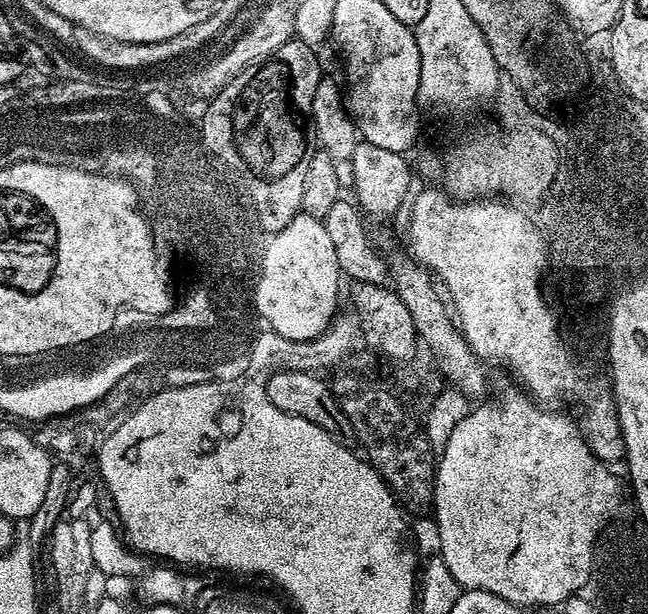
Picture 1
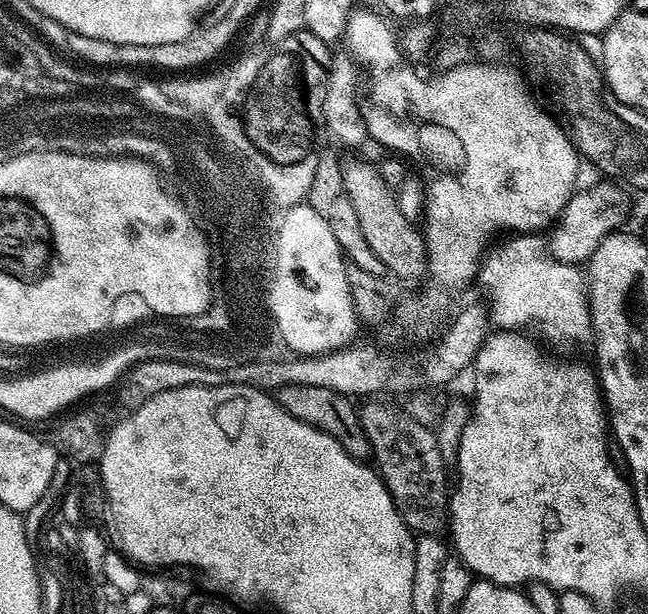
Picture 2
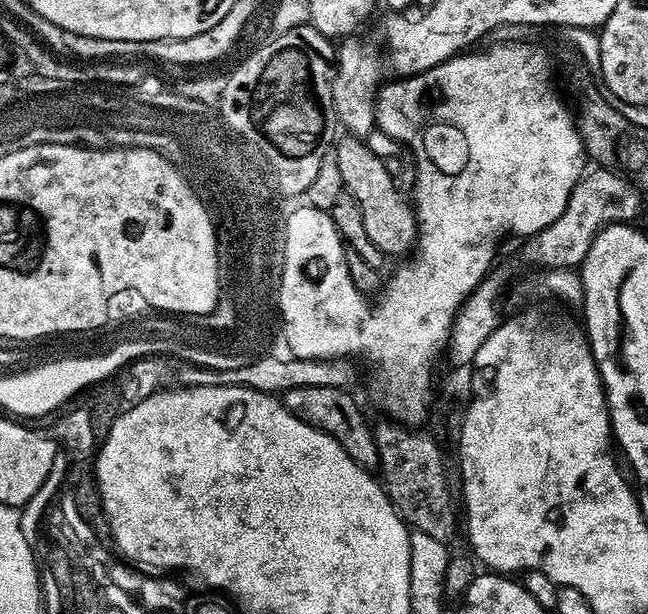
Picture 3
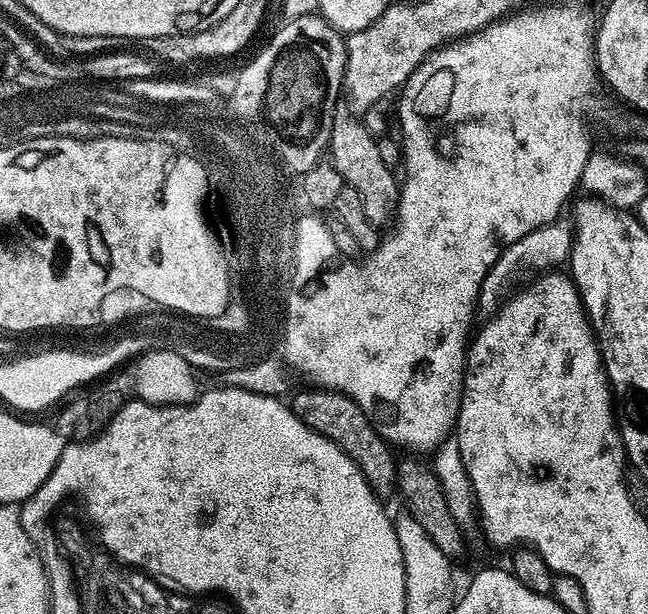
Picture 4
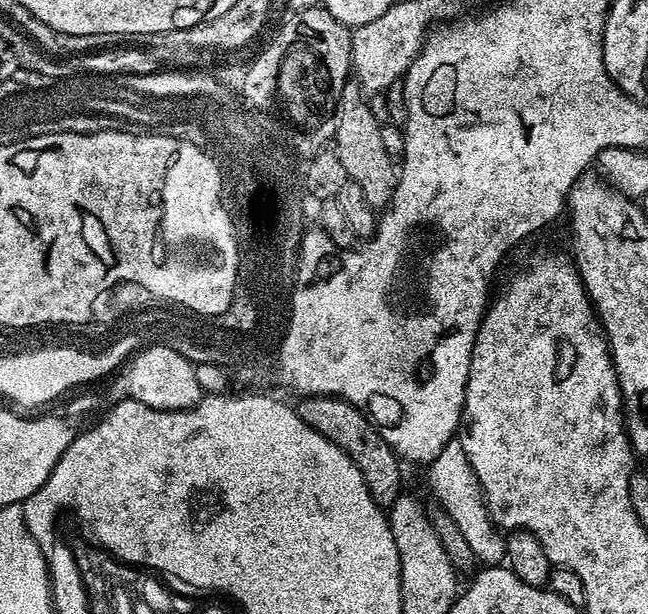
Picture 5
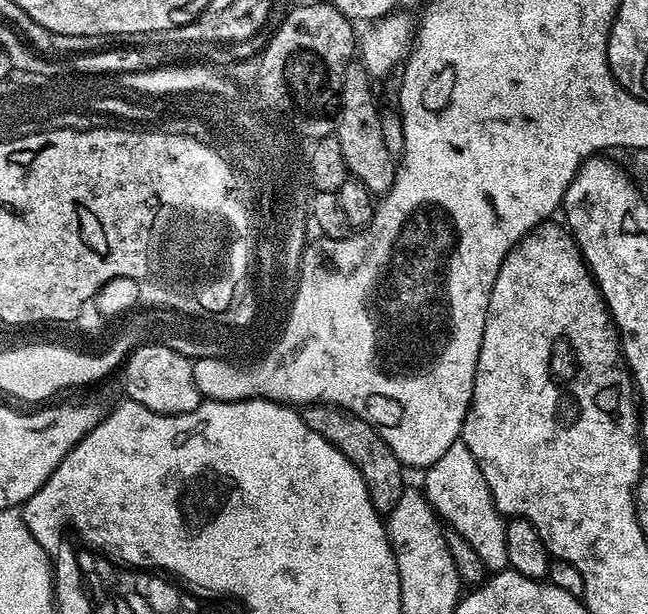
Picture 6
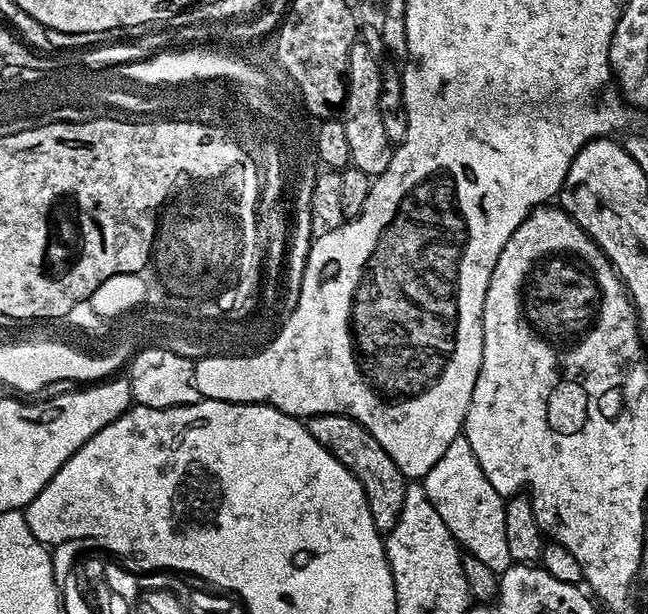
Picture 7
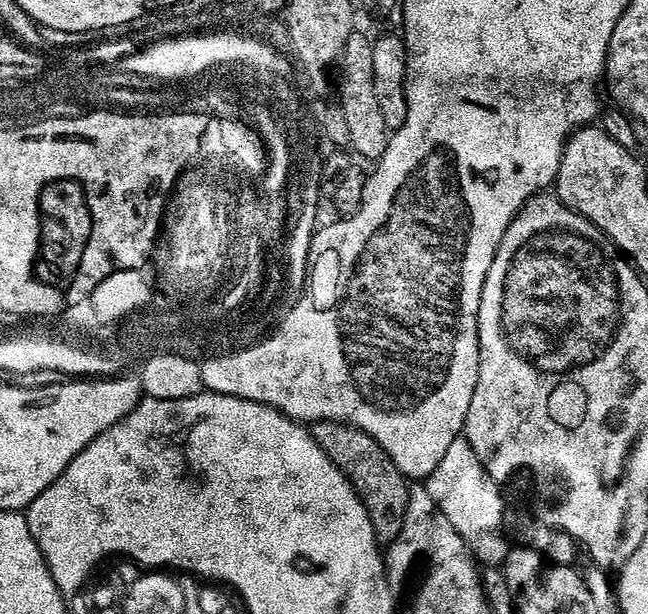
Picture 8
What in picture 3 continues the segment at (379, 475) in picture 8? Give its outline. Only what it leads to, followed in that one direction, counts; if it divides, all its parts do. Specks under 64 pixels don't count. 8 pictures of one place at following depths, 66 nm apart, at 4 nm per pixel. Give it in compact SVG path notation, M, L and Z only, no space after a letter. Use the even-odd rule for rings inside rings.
M298 386L296 389L286 389L282 392L282 406L294 418L314 426L319 432L324 432L350 454L350 458L358 466L369 470L379 469L378 446L374 442L373 425L364 421L356 400L351 391L334 386Z

